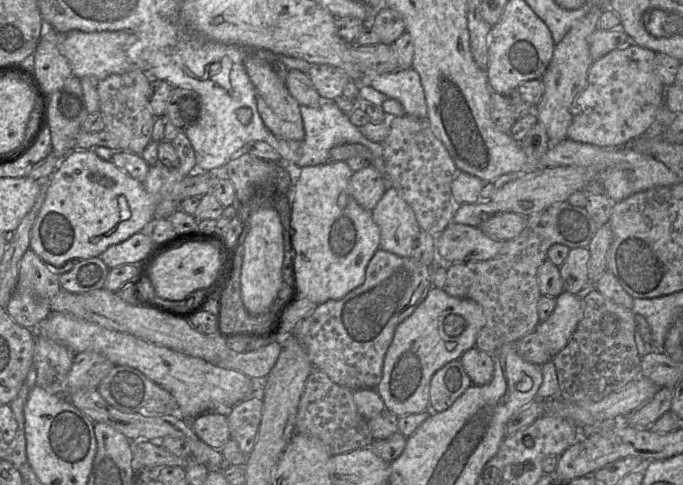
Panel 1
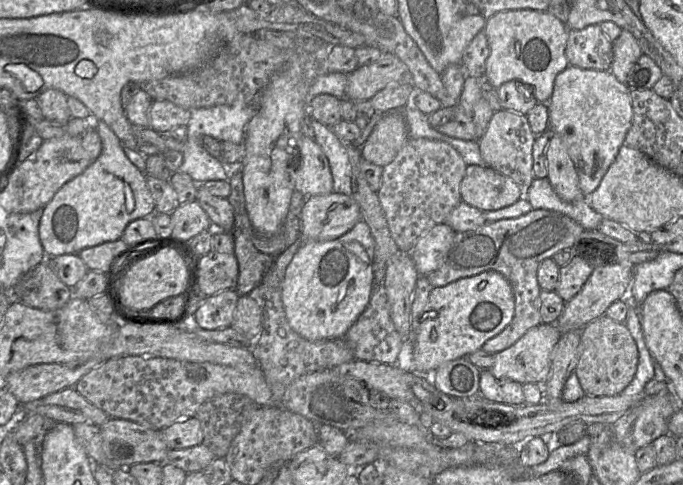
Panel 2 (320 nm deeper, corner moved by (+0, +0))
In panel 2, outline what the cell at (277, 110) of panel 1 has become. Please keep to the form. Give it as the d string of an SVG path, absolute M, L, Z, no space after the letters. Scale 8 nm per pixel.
M299 138L301 159L294 166L294 186L306 197L333 192L333 178L329 161L315 139Z

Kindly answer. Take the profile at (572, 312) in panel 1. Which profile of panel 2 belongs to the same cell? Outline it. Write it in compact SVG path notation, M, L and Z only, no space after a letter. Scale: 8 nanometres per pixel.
M540 323L530 328L514 344L494 354L494 362L488 369L498 379L508 379L521 384L545 383L550 374L551 356L561 332L553 323Z

